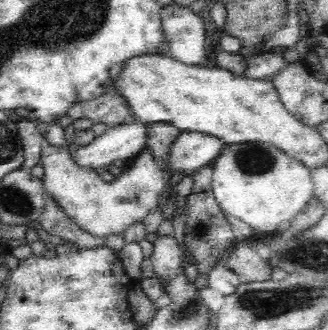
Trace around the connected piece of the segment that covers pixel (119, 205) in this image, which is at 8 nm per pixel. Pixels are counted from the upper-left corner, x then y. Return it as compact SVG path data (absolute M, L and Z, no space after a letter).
M42 144L41 162L44 168L42 179L44 191L55 203L63 207L71 218L85 233L105 238L111 233L123 233L134 223L143 223L147 215L163 199L161 192L165 189L165 178L154 159L150 149L143 149L135 157L133 164L111 181L95 172L74 163L73 154L62 147Z

